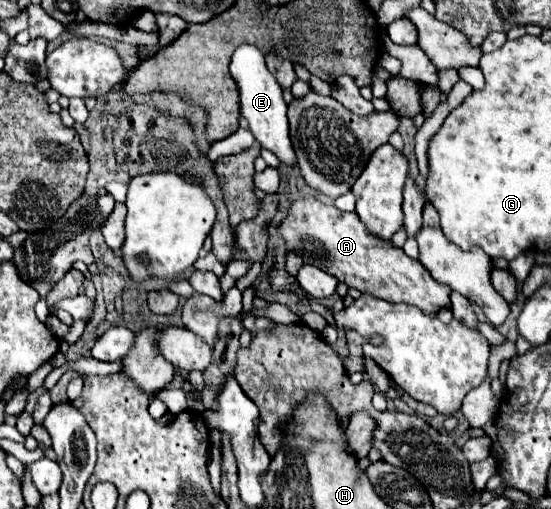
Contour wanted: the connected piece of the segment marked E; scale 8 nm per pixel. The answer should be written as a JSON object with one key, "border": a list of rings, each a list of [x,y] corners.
{"border":[[[243,44],[235,50],[231,60],[231,74],[239,86],[241,94],[241,114],[249,120],[249,130],[255,140],[271,150],[283,164],[297,166],[297,156],[293,144],[289,140],[289,122],[287,122],[287,104],[283,100],[283,90],[277,86],[275,78],[269,74],[265,66],[265,56],[251,44]]]}

